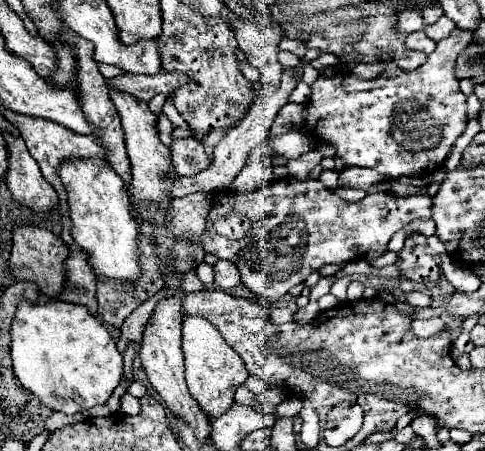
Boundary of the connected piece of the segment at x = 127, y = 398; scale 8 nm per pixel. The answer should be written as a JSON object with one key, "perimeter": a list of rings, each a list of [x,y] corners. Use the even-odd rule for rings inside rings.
{"perimeter":[[[125,392],[125,394],[121,396],[121,404],[119,404],[119,408],[121,408],[123,414],[127,414],[127,416],[135,416],[135,414],[139,414],[141,404],[139,404],[139,400],[137,400],[135,396],[131,396],[129,392]]]}

